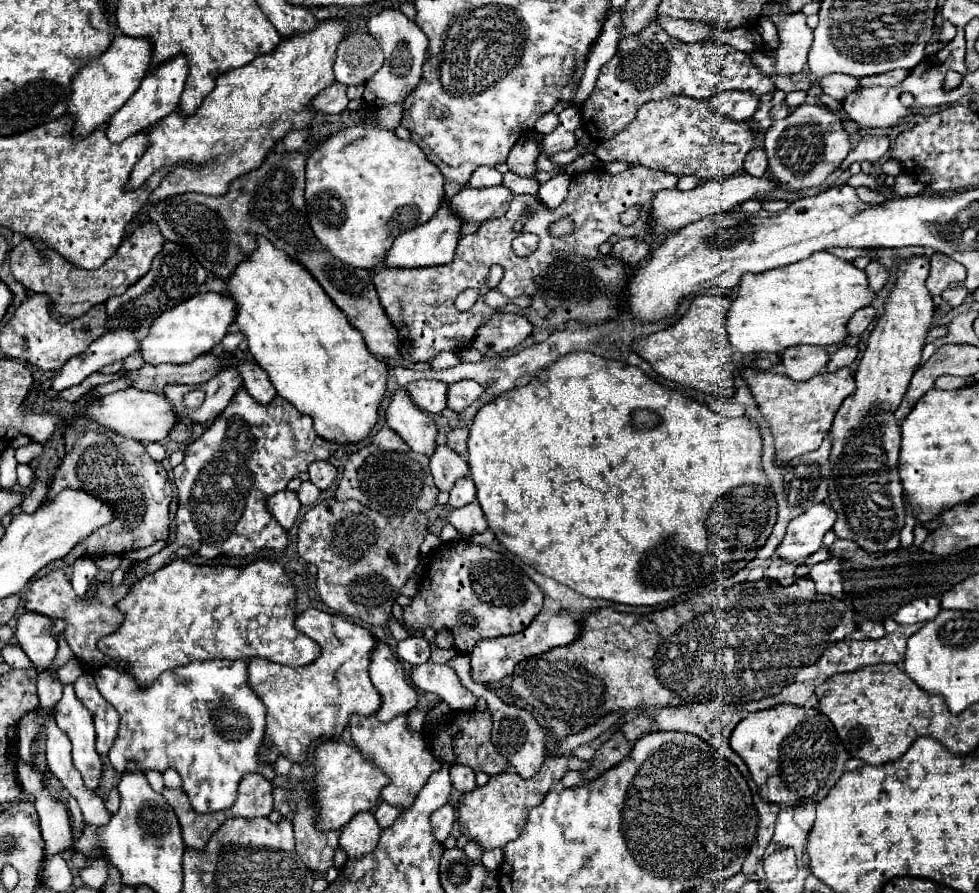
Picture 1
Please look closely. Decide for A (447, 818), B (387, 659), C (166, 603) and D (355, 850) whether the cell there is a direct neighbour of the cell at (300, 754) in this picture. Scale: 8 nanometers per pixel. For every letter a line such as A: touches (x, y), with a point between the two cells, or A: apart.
A: apart
B: touches (372, 680)
C: touches (295, 666)
D: apart

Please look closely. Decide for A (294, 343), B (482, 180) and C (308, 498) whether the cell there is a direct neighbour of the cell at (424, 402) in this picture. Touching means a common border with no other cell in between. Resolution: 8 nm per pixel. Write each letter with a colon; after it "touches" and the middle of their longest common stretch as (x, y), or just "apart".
A: apart
B: apart
C: apart

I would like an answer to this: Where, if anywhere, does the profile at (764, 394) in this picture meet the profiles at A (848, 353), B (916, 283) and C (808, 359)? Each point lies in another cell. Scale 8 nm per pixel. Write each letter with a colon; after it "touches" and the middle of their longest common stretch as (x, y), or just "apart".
A: touches (837, 369)
B: touches (842, 402)
C: touches (803, 380)

